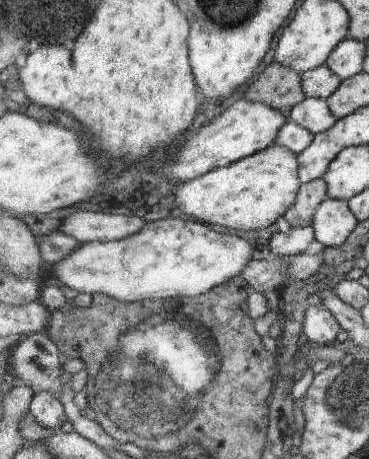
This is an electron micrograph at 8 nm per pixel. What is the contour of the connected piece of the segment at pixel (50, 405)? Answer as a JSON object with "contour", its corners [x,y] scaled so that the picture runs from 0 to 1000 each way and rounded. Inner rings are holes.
{"contour":[[[98,854],[84,878],[84,898],[108,926],[149,939],[163,939],[165,926],[190,917],[176,878],[141,854]]]}

